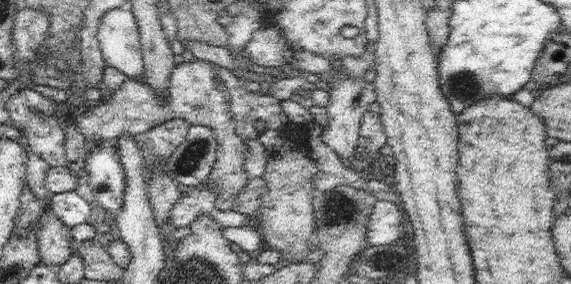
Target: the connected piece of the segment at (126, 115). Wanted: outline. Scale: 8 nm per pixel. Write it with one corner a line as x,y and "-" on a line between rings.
205,59
175,65
169,77
170,87
165,98
157,96
151,85
147,85
142,79
128,78
110,100
77,113
74,123
86,141
94,142
100,139
116,141
123,133
134,136
175,118
184,119
190,125
210,127
218,141
216,159
209,171
209,177
197,186
207,186
215,192
215,204
219,210
234,212
237,194
240,194
251,177
244,170
246,145
237,135
230,99
216,69
215,64

